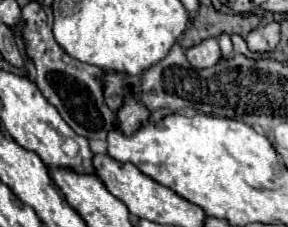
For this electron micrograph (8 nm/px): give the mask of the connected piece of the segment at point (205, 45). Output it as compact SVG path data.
M202 40L198 46L188 48L186 56L194 68L208 68L220 60L222 52L218 46L218 40Z

